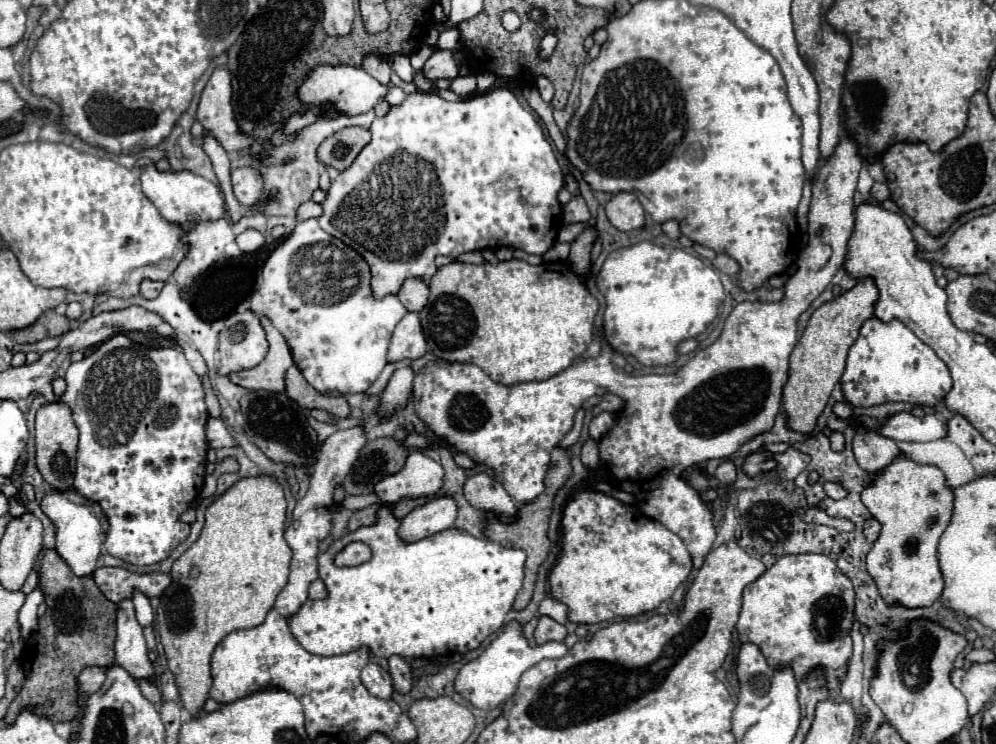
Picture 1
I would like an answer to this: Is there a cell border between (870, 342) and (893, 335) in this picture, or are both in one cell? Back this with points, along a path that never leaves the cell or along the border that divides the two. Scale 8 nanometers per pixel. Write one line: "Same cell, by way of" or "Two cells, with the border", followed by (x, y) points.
Same cell, by way of (881, 342)

